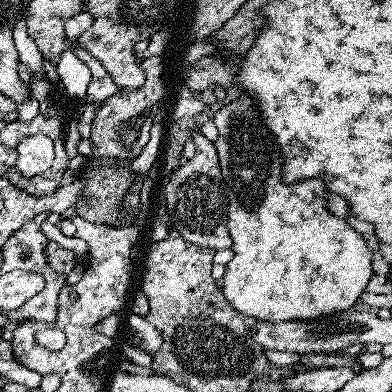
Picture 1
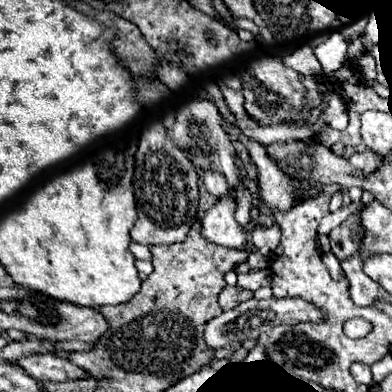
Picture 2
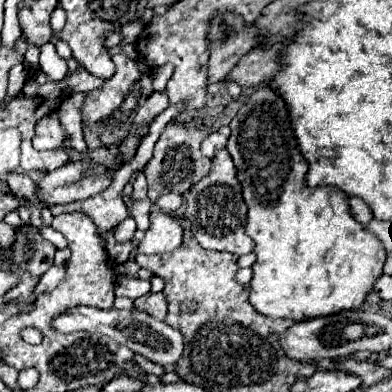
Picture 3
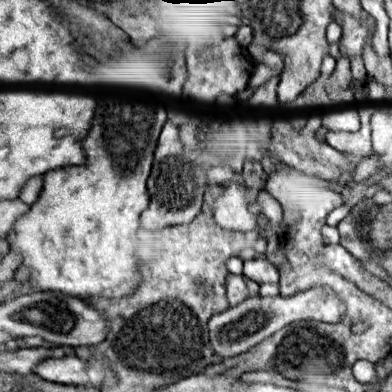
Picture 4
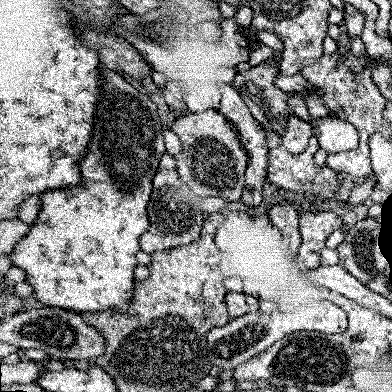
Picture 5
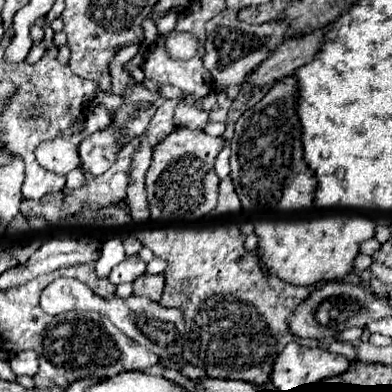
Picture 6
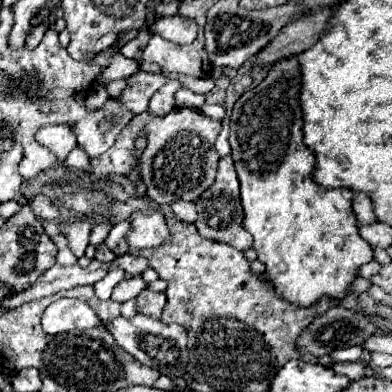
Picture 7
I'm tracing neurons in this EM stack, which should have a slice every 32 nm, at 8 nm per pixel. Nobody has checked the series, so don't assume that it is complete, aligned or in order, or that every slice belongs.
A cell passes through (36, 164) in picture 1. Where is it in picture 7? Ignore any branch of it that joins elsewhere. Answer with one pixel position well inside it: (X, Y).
(8, 181)

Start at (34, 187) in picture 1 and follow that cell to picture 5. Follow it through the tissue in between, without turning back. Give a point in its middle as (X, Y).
(361, 192)

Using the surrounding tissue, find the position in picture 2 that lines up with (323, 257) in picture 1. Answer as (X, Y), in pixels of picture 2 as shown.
(35, 232)

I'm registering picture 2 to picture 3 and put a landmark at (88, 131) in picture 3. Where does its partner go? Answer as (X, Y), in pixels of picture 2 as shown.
(291, 108)

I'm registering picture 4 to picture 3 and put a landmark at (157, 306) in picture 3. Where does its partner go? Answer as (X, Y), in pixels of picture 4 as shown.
(235, 291)

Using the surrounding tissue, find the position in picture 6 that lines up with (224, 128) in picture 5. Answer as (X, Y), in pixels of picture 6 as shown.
(169, 148)

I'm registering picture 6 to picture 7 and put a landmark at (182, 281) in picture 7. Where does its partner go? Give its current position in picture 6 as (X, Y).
(180, 260)

